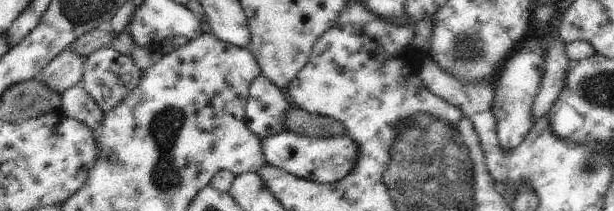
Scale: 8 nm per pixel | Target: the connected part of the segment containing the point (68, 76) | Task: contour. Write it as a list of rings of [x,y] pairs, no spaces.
[[[70,45],[35,77],[50,91],[64,93],[81,82],[86,59],[88,57],[78,55],[78,51]]]

